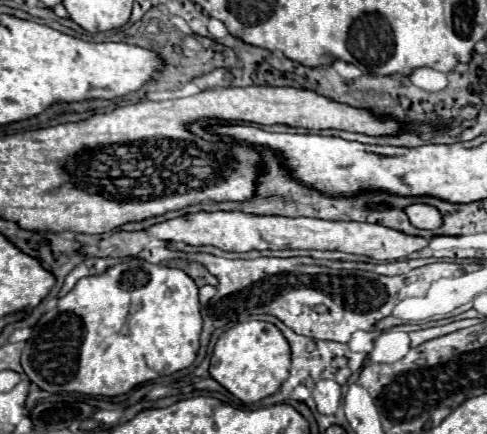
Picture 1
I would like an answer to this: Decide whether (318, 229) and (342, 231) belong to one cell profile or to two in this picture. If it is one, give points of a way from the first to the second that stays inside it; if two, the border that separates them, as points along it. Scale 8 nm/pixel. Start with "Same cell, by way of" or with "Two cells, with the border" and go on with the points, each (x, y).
Same cell, by way of (321, 226)

